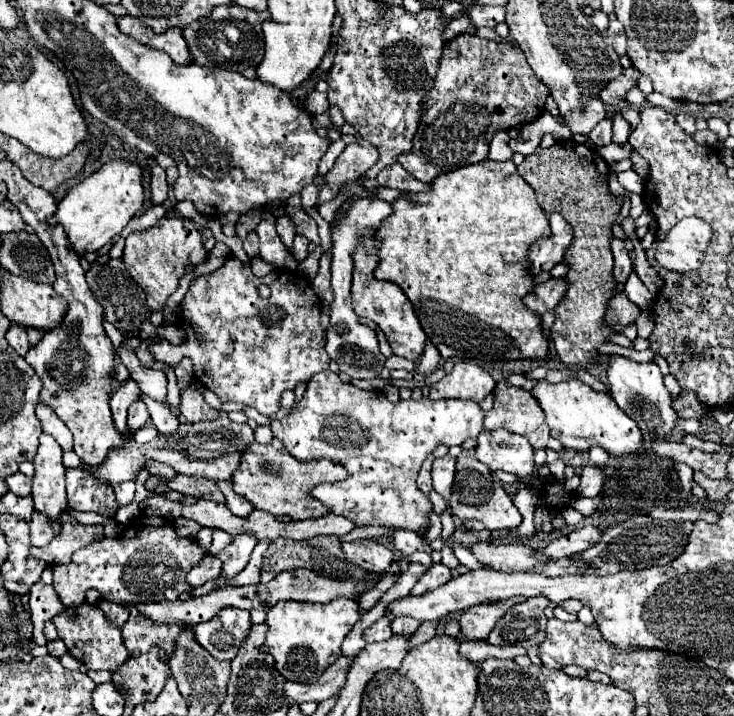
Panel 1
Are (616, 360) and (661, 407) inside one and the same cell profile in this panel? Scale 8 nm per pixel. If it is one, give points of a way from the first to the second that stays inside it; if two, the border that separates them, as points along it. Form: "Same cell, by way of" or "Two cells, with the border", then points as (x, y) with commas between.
Same cell, by way of (645, 389), (662, 394)

